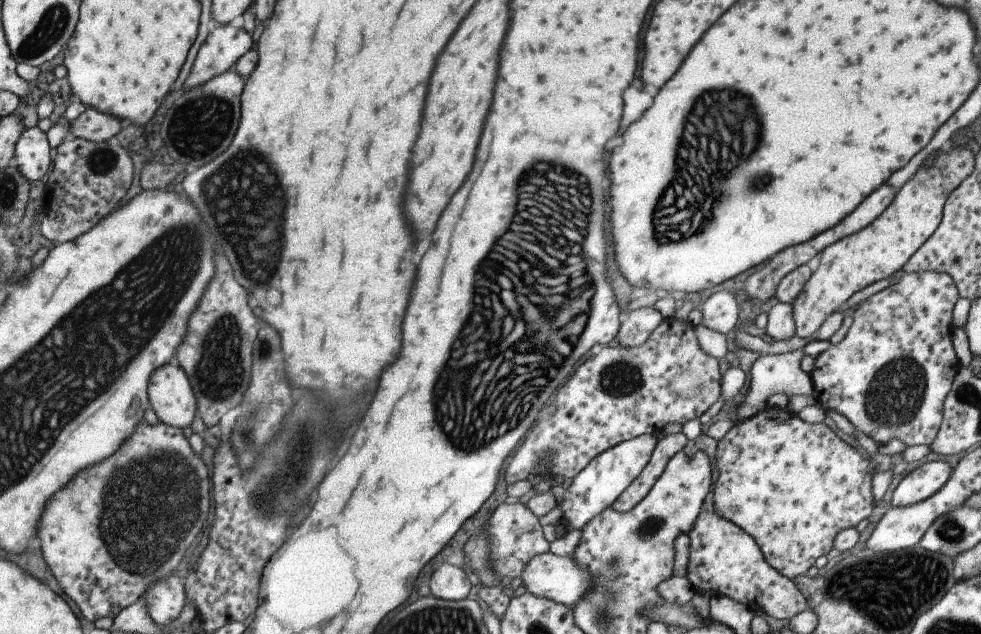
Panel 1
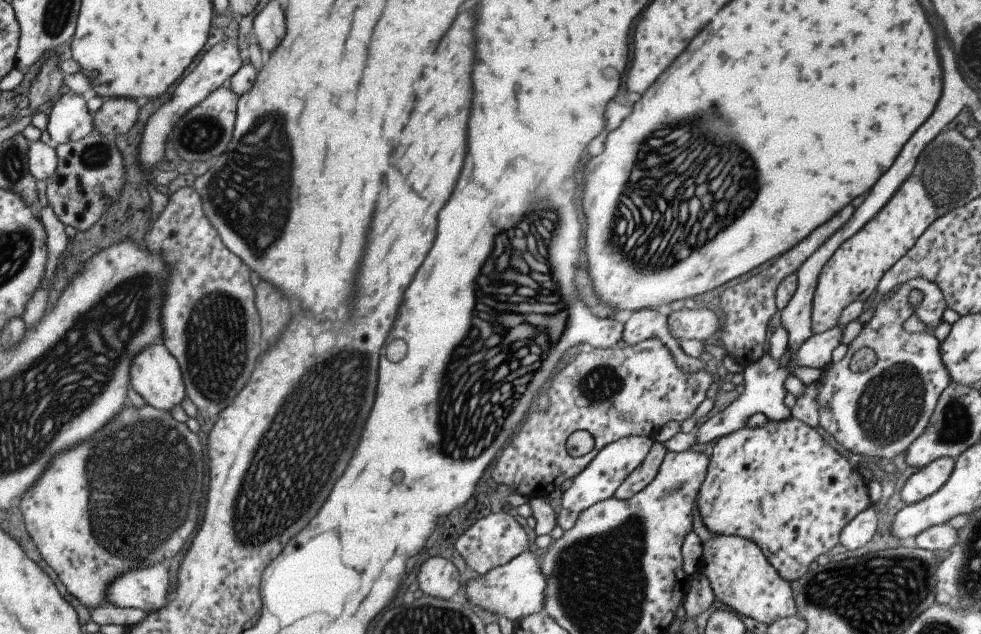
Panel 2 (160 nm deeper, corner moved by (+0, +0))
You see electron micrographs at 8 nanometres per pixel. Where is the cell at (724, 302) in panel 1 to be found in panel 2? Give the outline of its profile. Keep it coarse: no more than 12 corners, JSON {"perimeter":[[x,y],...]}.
{"perimeter":[[709,309],[663,310],[670,337],[705,340],[720,318]]}

